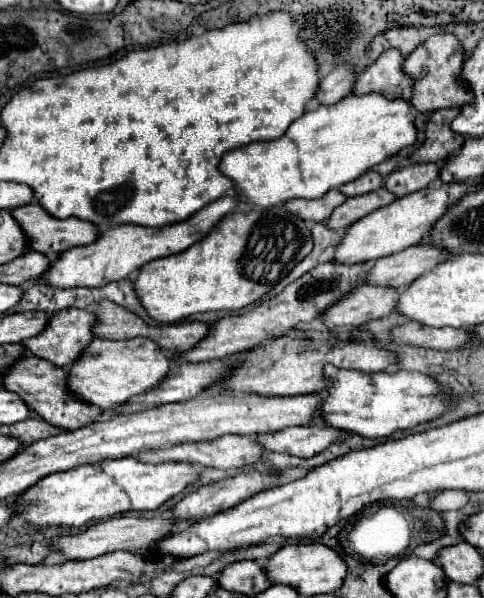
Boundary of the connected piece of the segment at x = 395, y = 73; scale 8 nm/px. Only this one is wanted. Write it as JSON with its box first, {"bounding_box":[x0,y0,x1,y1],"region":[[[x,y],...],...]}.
{"bounding_box":[352,48,412,98],"region":[[[396,48],[386,50],[376,62],[358,74],[352,94],[380,92],[386,98],[408,98],[412,90],[412,78],[402,72],[402,62],[404,58]]]}

